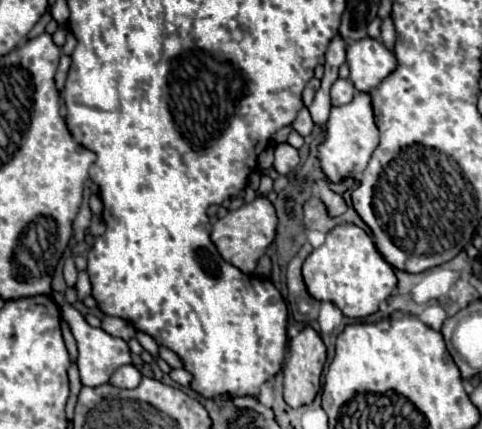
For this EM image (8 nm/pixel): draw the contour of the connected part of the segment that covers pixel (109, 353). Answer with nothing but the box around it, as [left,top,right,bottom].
[62,304,132,386]

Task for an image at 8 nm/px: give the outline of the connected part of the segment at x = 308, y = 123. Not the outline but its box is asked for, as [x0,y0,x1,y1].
[292,108,314,138]

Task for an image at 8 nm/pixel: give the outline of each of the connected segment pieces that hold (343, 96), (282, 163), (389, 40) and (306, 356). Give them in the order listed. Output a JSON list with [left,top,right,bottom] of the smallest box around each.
[[330,78,356,106],[272,144,298,176],[382,18,396,52],[284,326,326,408]]

